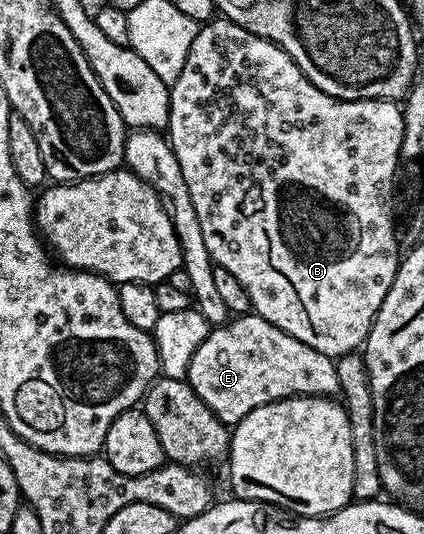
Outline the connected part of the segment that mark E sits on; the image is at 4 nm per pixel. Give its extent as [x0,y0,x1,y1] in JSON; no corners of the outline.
[187,312,339,424]

